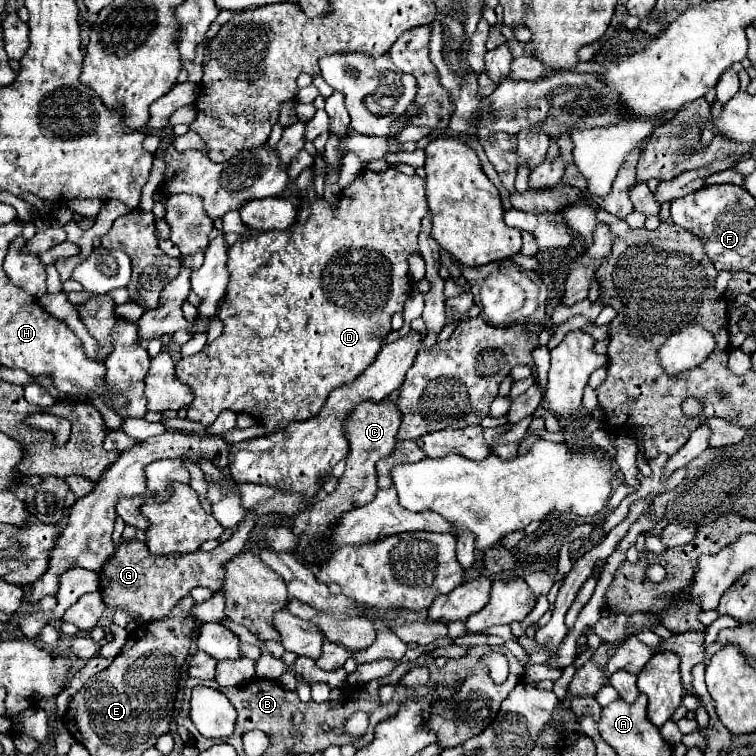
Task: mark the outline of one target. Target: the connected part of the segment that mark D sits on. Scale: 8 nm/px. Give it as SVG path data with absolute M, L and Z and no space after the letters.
M308 168L294 181L294 189L300 197L300 209L298 209L298 219L290 229L256 233L248 241L238 241L230 247L230 259L228 259L230 281L228 281L226 301L220 309L220 319L224 323L224 331L218 339L208 343L208 347L204 347L202 353L192 355L192 357L184 357L176 363L178 379L182 379L182 381L190 383L190 387L194 387L194 401L190 403L190 407L186 411L186 417L190 421L210 425L220 415L220 411L230 409L234 413L250 413L256 421L260 421L264 431L270 435L276 429L282 429L292 421L302 421L302 419L314 417L322 409L322 405L326 403L332 389L354 381L374 361L374 357L382 349L386 335L392 331L392 327L390 327L392 315L404 309L404 303L412 293L412 283L408 277L408 257L418 253L418 239L416 237L420 233L420 221L422 221L422 217L428 215L428 203L424 197L424 179L420 179L418 175L412 175L412 177L404 175L398 169L386 169L382 173L362 171L354 179L354 183L340 193L342 199L334 207L330 207L324 199L318 199L314 195L313 179L313 171Z

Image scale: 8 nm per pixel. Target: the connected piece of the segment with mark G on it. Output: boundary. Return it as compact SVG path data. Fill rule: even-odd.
M248 511L244 523L240 523L238 531L226 541L220 543L214 551L194 551L194 553L174 553L166 557L156 557L150 553L146 543L134 539L130 543L122 543L114 557L102 567L100 573L100 593L110 609L126 609L132 613L138 613L144 623L150 623L154 619L162 619L170 613L174 603L178 603L184 595L190 593L194 587L206 587L210 591L220 591L224 583L224 565L236 557L242 547L248 543L250 533L256 525L258 515L254 511Z

